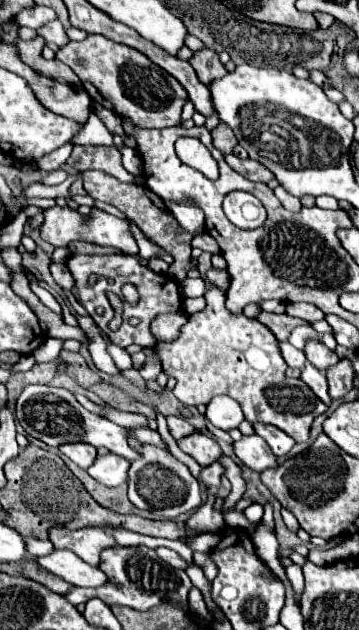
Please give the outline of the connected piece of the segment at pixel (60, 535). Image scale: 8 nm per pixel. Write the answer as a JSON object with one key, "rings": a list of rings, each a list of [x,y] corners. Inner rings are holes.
{"rings":[[[56,527],[56,529],[52,529],[50,541],[54,543],[56,549],[68,549],[94,567],[100,565],[100,553],[104,549],[110,549],[116,545],[114,537],[110,533],[106,533],[104,529],[68,531],[64,527]]]}

